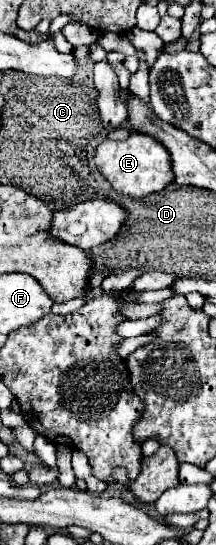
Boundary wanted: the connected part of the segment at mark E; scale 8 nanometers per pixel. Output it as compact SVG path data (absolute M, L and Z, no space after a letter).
M132 133L126 141L104 139L96 149L94 165L102 173L102 177L112 185L114 191L132 199L144 199L152 193L158 193L174 179L168 151L158 141L138 133Z

